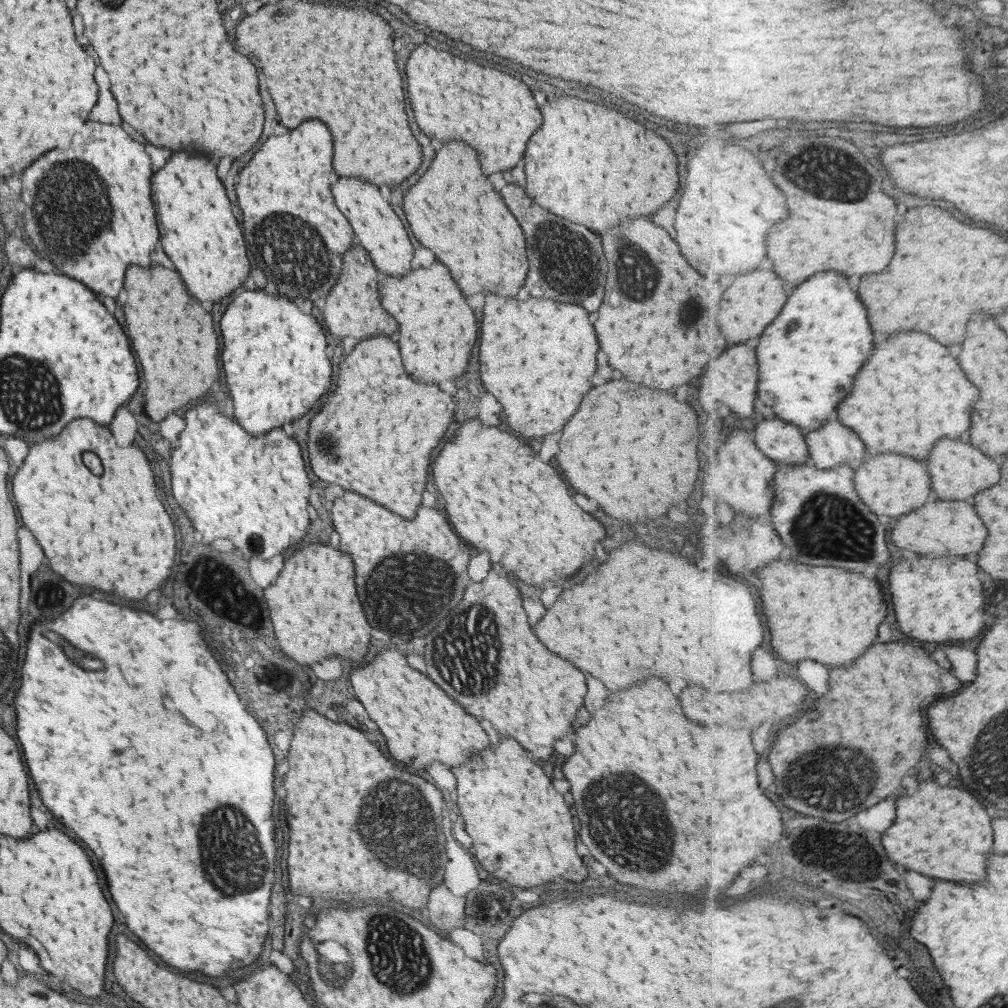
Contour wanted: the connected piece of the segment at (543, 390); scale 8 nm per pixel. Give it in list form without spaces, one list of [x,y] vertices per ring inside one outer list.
[[[488,294],[480,338],[484,338],[480,340],[480,378],[488,392],[500,400],[508,426],[532,440],[562,430],[578,410],[586,392],[592,388],[592,376],[596,372],[598,342],[590,324],[590,314],[576,304],[560,304],[554,300],[536,298],[526,302],[516,298],[500,300],[500,296]]]

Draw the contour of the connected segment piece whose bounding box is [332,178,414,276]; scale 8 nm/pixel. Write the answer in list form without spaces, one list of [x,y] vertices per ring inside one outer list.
[[[340,178],[332,188],[335,203],[342,210],[342,214],[348,218],[350,226],[358,234],[360,246],[363,246],[370,255],[376,268],[388,276],[402,276],[410,270],[414,248],[406,234],[406,228],[402,220],[394,214],[390,204],[380,196],[380,190],[372,184],[366,184],[364,180],[352,180],[352,178]]]

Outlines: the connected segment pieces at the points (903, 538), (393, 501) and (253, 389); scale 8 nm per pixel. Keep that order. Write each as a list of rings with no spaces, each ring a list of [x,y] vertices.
[[[934,497],[926,506],[905,514],[894,530],[894,542],[900,548],[912,550],[928,558],[942,558],[944,556],[968,556],[978,554],[990,536],[986,522],[980,518],[978,510],[960,500],[939,500]]]
[[[388,336],[360,342],[342,360],[334,384],[336,388],[324,398],[320,412],[310,422],[308,452],[313,471],[320,480],[328,484],[338,484],[345,491],[357,492],[390,512],[412,520],[422,500],[426,486],[424,476],[428,476],[432,452],[440,444],[452,422],[456,406],[454,400],[438,386],[430,384],[430,388],[426,388],[426,384],[410,380],[410,376],[404,372],[398,344]]]
[[[242,290],[234,296],[232,304],[220,320],[222,328],[222,368],[226,370],[226,382],[234,400],[234,416],[238,424],[252,436],[262,436],[264,432],[290,424],[304,414],[308,414],[318,400],[322,400],[332,388],[332,364],[326,354],[326,336],[322,326],[312,318],[300,312],[288,298],[272,298],[266,292],[246,292]]]

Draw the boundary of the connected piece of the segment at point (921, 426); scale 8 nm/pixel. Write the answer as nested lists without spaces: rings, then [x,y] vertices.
[[[906,332],[906,334],[900,334],[900,336],[894,336],[890,340],[886,340],[884,344],[880,344],[876,356],[872,358],[872,364],[868,364],[868,368],[864,368],[864,372],[860,372],[860,384],[856,384],[856,396],[848,398],[840,410],[838,410],[837,416],[840,416],[844,420],[844,424],[848,424],[850,428],[856,428],[856,432],[860,433],[864,442],[867,444],[867,450],[874,456],[882,455],[885,452],[898,452],[898,454],[906,454],[906,456],[914,456],[918,460],[924,460],[932,454],[934,446],[942,440],[942,438],[962,438],[974,424],[972,416],[974,416],[974,408],[980,400],[980,388],[966,376],[966,372],[962,370],[962,366],[958,364],[958,360],[952,356],[950,348],[946,348],[944,344],[940,344],[938,340],[934,340],[932,336],[928,334],[922,334],[922,332]]]

